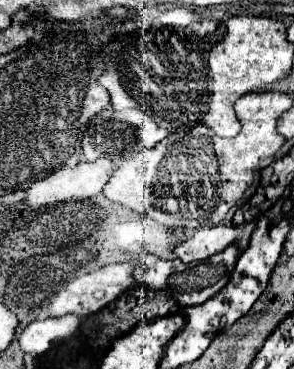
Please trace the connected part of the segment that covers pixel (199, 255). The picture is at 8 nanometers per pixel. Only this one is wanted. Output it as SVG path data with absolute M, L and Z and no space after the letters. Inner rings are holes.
M226 225L200 227L200 229L196 229L196 233L190 239L176 245L174 255L184 263L204 261L204 259L224 251L238 237L240 237L240 227L226 227Z

